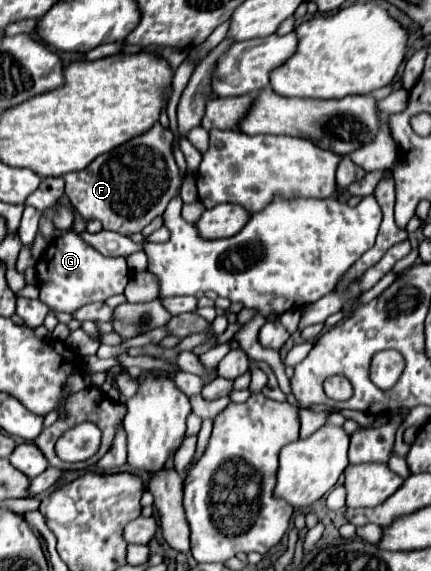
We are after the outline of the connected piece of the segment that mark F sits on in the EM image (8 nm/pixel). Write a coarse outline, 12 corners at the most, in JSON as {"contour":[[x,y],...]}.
{"contour":[[161,124],[65,178],[87,220],[123,236],[179,186]]}

